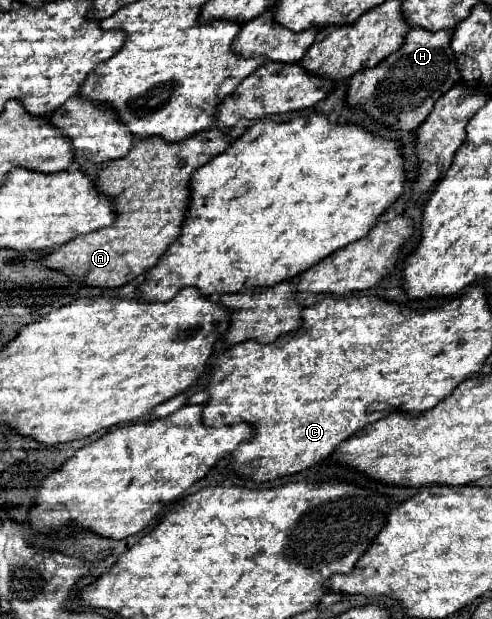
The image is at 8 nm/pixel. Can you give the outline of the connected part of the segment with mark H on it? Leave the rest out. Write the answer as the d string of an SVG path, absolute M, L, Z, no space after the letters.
M414 27L406 35L406 43L376 67L358 71L350 77L348 103L352 107L364 109L376 123L412 131L416 129L432 111L438 97L442 97L450 87L460 81L460 69L456 55L450 47L454 29L426 31Z

